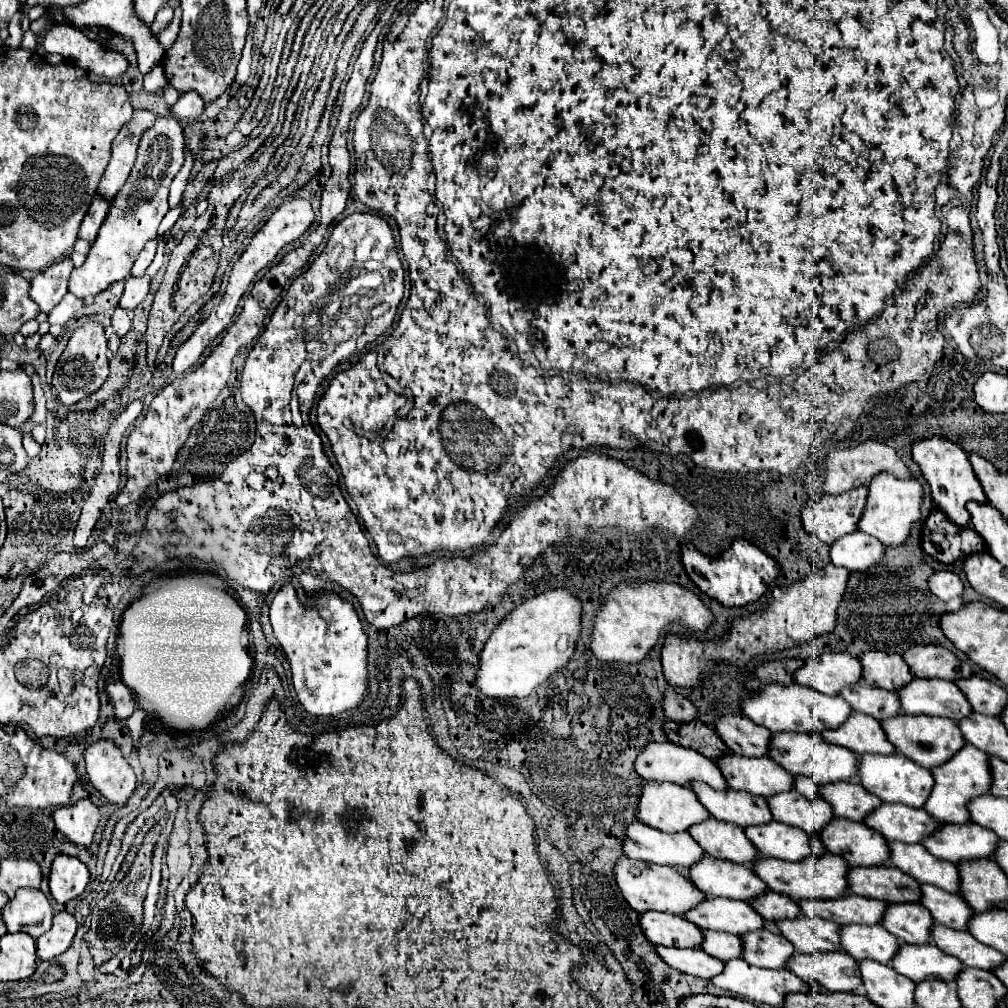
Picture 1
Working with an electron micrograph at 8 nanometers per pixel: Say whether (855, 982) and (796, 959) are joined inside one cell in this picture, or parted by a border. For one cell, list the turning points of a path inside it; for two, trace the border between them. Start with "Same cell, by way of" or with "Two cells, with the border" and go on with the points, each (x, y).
Same cell, by way of (820, 978)

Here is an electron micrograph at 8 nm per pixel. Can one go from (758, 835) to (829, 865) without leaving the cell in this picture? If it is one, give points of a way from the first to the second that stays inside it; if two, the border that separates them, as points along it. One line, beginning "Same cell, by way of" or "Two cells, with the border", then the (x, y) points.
Two cells, with the border (759, 855), (781, 858), (790, 862), (799, 862), (812, 854), (824, 855), (826, 853)

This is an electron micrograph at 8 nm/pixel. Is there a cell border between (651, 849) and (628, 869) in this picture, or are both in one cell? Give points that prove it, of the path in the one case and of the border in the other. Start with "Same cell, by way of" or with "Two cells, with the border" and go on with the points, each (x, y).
Two cells, with the border (623, 855), (626, 856), (626, 858), (631, 858), (632, 860), (641, 860), (644, 862), (654, 863), (657, 865), (671, 866), (684, 871)

